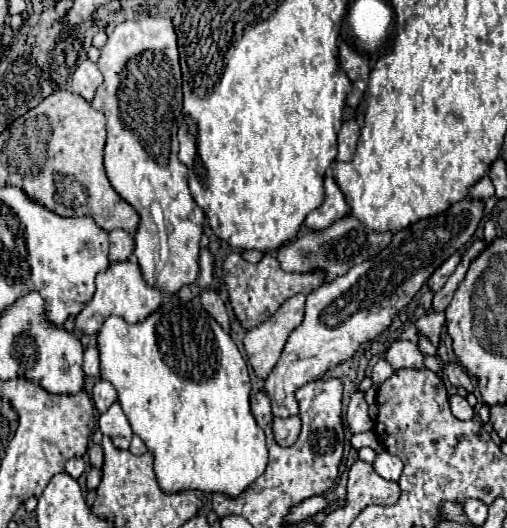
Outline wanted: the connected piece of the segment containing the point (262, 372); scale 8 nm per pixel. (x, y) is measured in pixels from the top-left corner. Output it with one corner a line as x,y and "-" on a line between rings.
304,294
292,296
292,300
286,300
270,320
246,332
244,350
258,378
262,380
268,378
268,374
272,372
274,364
280,358
288,334
304,318
304,300
306,300

